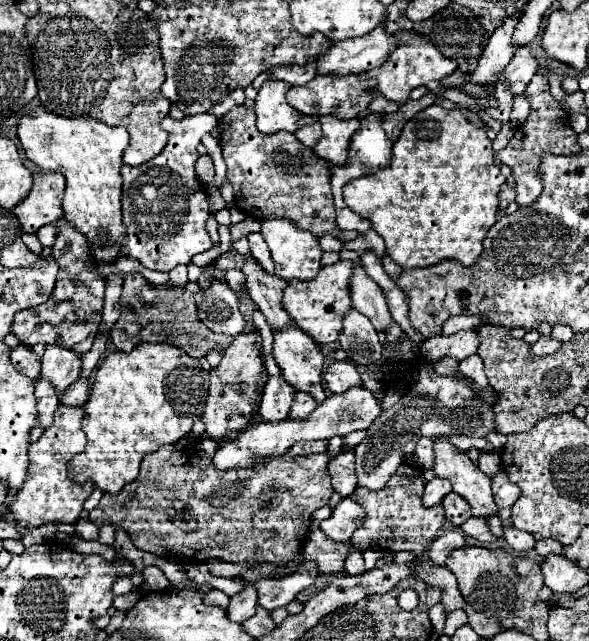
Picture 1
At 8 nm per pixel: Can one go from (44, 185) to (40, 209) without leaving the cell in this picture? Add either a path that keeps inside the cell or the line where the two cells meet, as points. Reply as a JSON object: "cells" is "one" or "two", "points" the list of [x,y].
{"cells":"one","points":[[46,199]]}

